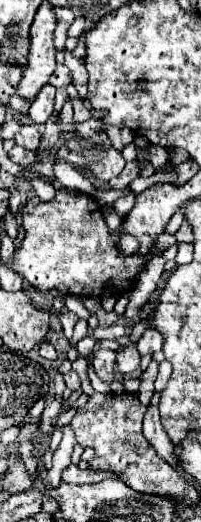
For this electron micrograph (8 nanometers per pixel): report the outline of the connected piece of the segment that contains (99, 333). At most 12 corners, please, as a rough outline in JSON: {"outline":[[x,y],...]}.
{"outline":[[126,325],[96,327],[94,339],[114,339],[120,345],[128,343],[130,329]]}

